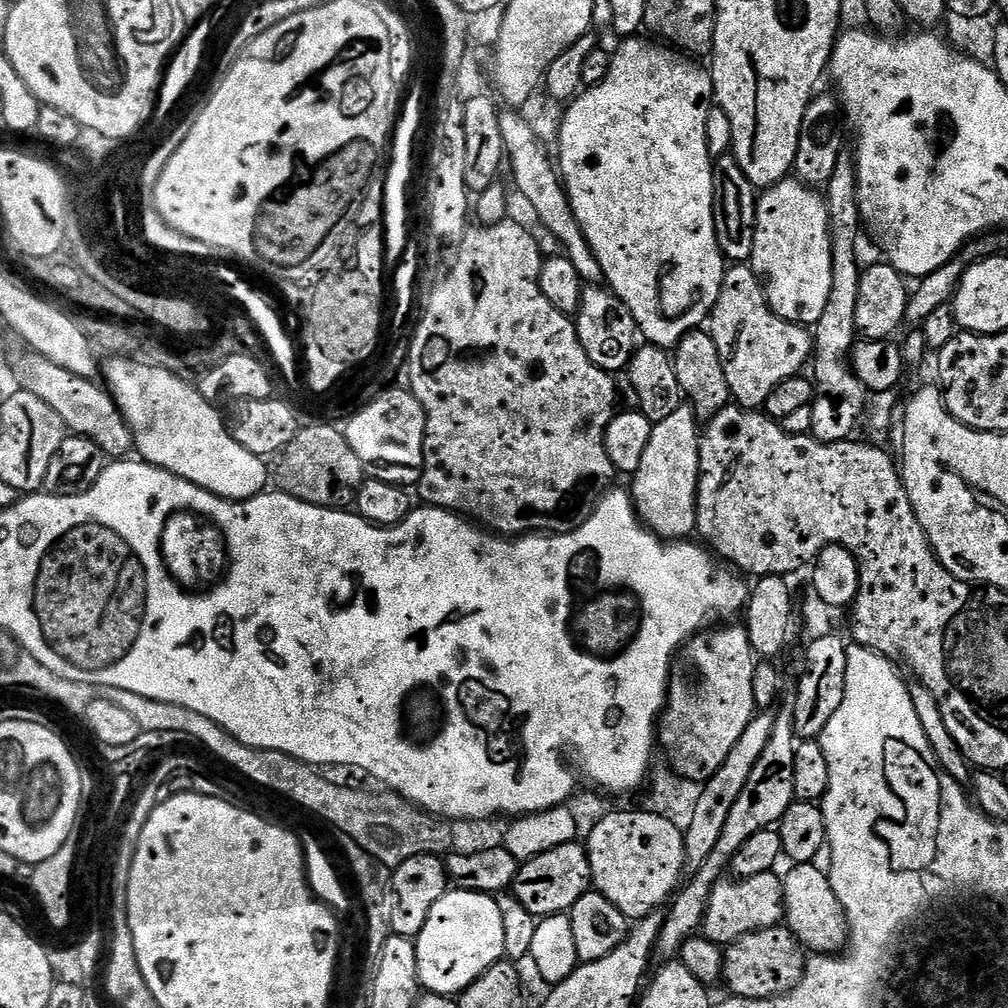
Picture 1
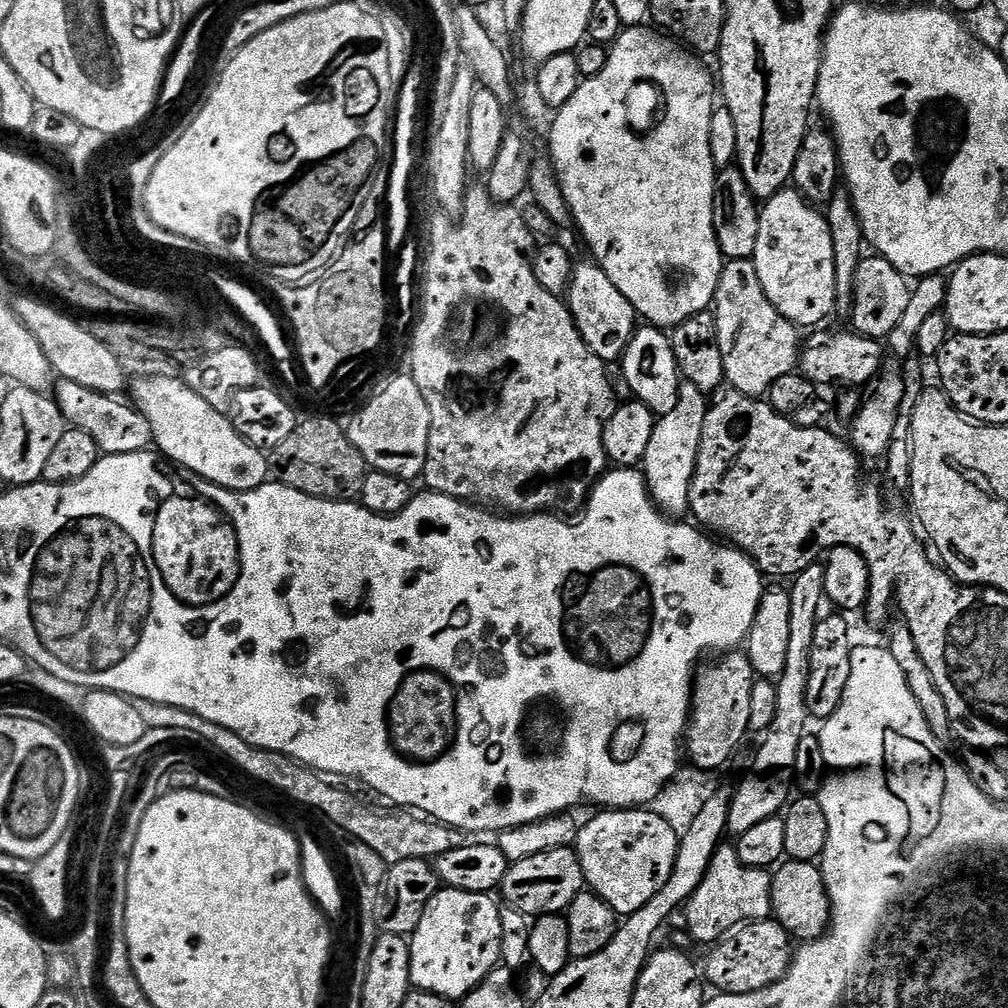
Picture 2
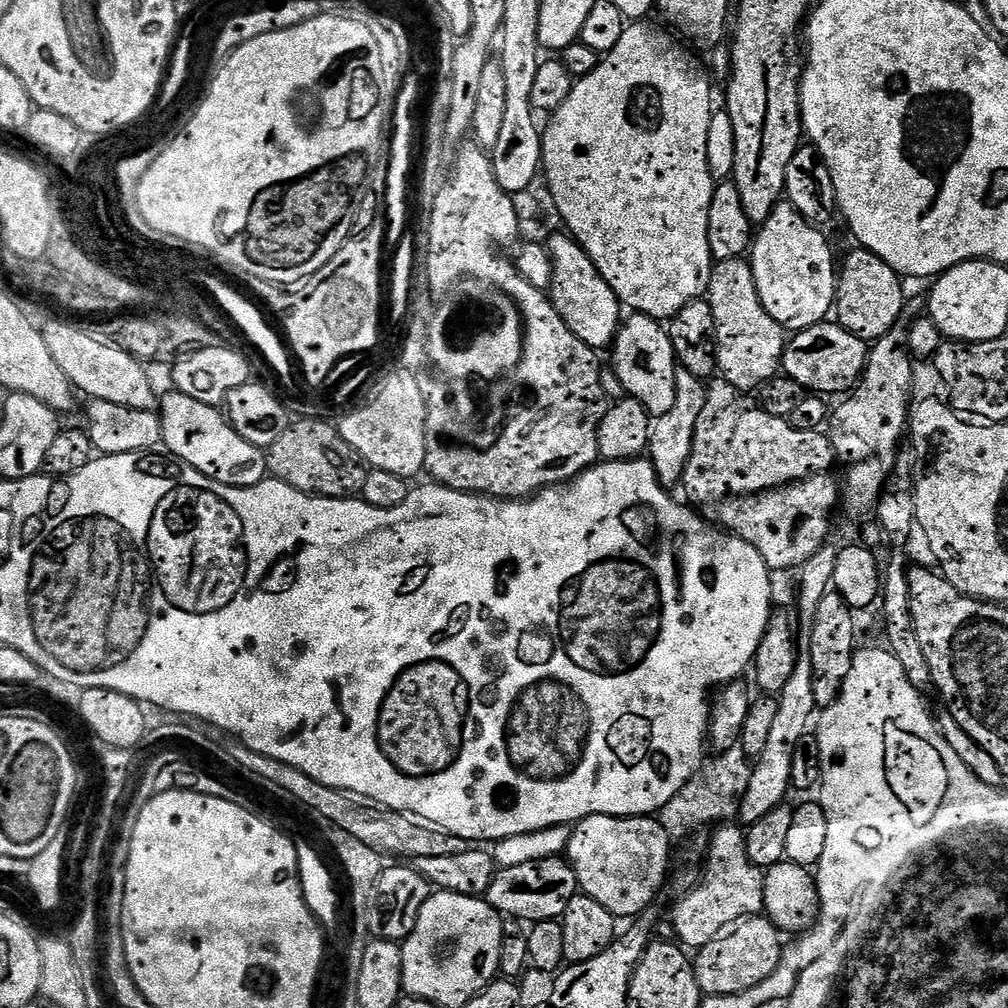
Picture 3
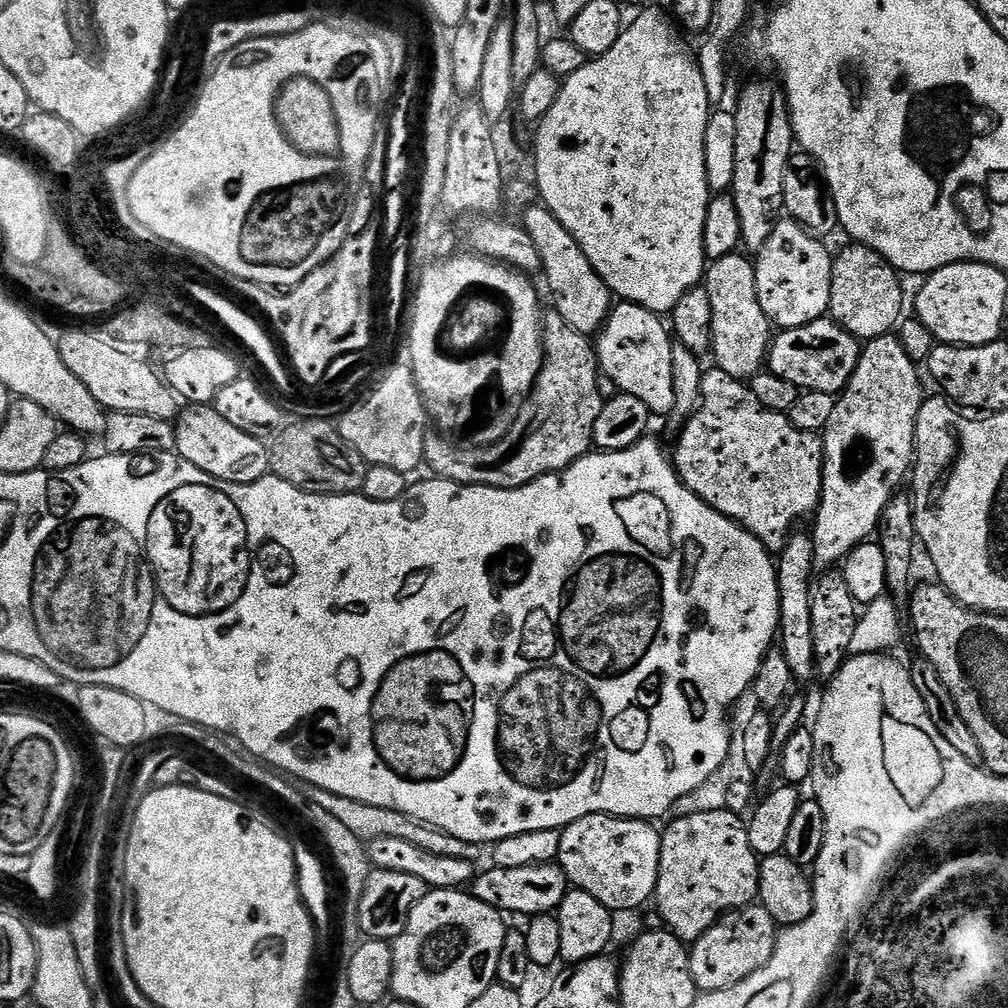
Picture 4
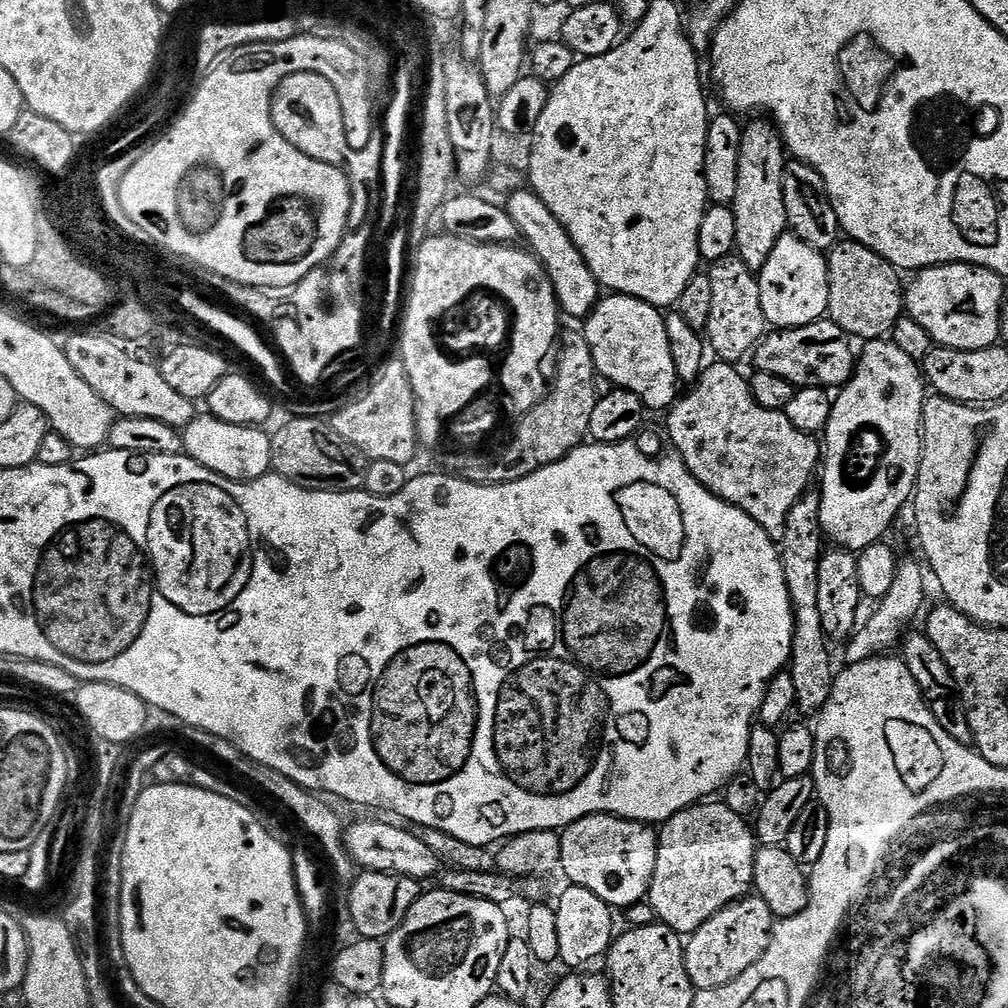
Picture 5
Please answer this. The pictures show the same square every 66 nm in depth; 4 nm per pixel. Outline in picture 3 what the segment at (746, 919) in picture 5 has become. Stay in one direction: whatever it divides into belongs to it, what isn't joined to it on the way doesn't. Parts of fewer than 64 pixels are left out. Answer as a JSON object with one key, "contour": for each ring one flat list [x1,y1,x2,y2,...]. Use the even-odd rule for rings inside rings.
{"contour":[[749,916,747,920,739,921,731,930,715,936,706,947,695,953,696,981,701,993,705,997,733,996,758,986,778,970,785,947,785,937,767,916]]}

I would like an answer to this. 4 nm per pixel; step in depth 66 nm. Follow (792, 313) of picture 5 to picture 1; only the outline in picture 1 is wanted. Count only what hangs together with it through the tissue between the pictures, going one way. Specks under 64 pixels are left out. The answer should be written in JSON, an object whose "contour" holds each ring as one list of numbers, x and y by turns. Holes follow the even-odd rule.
{"contour":[[795,178,779,180,772,187,763,189,756,202,756,229,754,250,750,267,756,271,764,285,768,305,783,318,795,324,815,326,826,310,832,285,832,239,828,225,828,205,815,187,802,184]]}

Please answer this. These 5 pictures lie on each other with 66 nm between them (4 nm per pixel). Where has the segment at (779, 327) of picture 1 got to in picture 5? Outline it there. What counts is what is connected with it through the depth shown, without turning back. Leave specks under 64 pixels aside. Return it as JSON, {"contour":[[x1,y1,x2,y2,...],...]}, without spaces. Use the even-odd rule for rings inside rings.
{"contour":[[738,255,722,258,707,269,710,287,714,293,714,303,710,310,710,322,706,329,706,344,717,352,724,362,740,362,744,355,751,353,764,339,768,320,762,314,760,281,757,273,751,272]]}

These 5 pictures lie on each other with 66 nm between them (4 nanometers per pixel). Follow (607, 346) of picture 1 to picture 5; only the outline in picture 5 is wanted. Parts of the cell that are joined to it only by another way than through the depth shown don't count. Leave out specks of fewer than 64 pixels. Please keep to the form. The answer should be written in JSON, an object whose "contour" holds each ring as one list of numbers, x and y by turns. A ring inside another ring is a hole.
{"contour":[[531,190,516,192,513,196,507,197,506,207,510,218,514,218,514,226,518,226,523,243,543,264,554,286,554,294,560,303,561,313,565,317,573,316,577,322,583,321,600,303,602,289,594,278,590,266,586,266,586,258,582,258,578,246,574,246,570,234,566,234,562,222,558,222,558,218,550,214,550,206,546,206,546,202,542,202,542,198,538,198]]}

